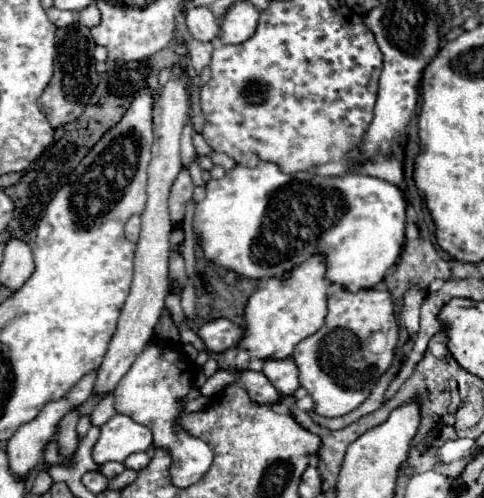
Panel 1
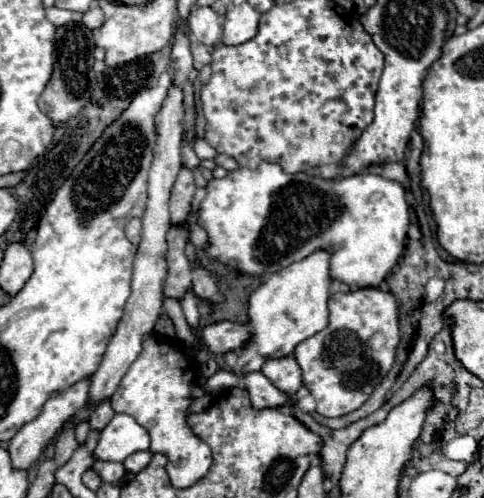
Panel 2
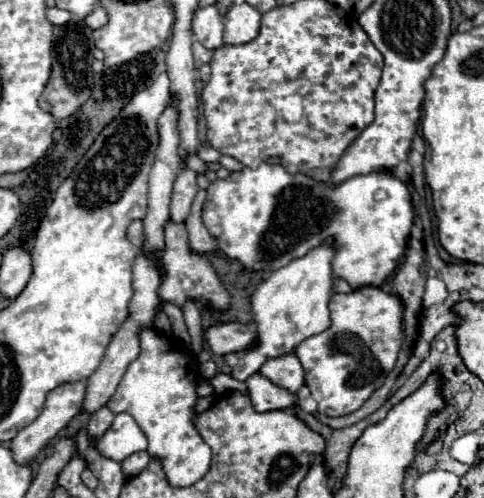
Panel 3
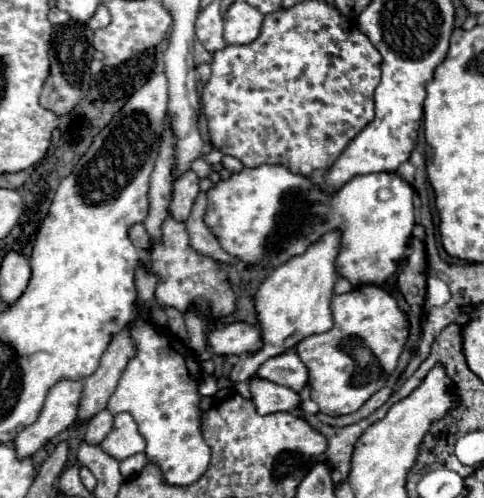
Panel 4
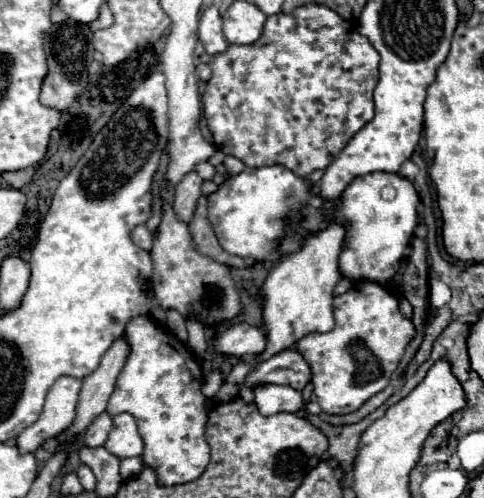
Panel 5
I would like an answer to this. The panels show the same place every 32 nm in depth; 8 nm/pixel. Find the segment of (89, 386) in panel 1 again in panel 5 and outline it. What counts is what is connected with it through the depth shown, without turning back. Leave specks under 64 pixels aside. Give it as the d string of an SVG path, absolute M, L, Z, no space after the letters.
M62 376L56 380L46 396L40 418L16 438L16 446L20 448L20 452L36 452L44 440L54 438L56 434L64 432L68 424L72 424L76 416L80 388L82 382L78 378Z

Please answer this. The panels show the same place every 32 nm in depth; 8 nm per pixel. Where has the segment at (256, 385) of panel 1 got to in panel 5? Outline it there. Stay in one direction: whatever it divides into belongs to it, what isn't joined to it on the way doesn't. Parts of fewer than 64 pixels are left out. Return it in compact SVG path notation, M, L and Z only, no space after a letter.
M258 384L254 390L254 404L264 416L278 412L298 412L304 406L302 394L288 386L278 384Z

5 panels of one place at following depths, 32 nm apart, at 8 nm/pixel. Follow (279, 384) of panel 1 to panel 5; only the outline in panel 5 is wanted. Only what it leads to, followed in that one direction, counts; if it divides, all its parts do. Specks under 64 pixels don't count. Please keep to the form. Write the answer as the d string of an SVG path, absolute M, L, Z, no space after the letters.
M296 348L284 350L266 362L258 364L258 368L248 374L246 386L254 388L256 384L282 384L292 386L294 390L302 390L310 382L310 366L298 354Z

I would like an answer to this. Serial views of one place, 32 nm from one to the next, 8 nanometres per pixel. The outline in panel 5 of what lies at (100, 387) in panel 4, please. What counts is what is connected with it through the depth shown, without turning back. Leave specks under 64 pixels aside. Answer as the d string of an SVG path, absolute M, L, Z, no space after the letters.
M124 336L114 340L112 348L102 356L100 366L86 376L84 382L84 392L80 392L78 408L76 408L76 418L72 426L66 430L68 438L72 438L78 432L84 432L90 422L106 410L108 398L116 388L116 376L120 374L120 368L124 368L124 360L128 358L128 344L124 344Z

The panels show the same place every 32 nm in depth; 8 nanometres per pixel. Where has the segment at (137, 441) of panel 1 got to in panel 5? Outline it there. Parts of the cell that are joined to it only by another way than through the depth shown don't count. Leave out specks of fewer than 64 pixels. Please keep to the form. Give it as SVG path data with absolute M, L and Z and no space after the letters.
M130 414L114 416L114 428L104 442L104 448L108 448L108 452L112 452L120 460L128 456L140 456L144 452L144 442Z

